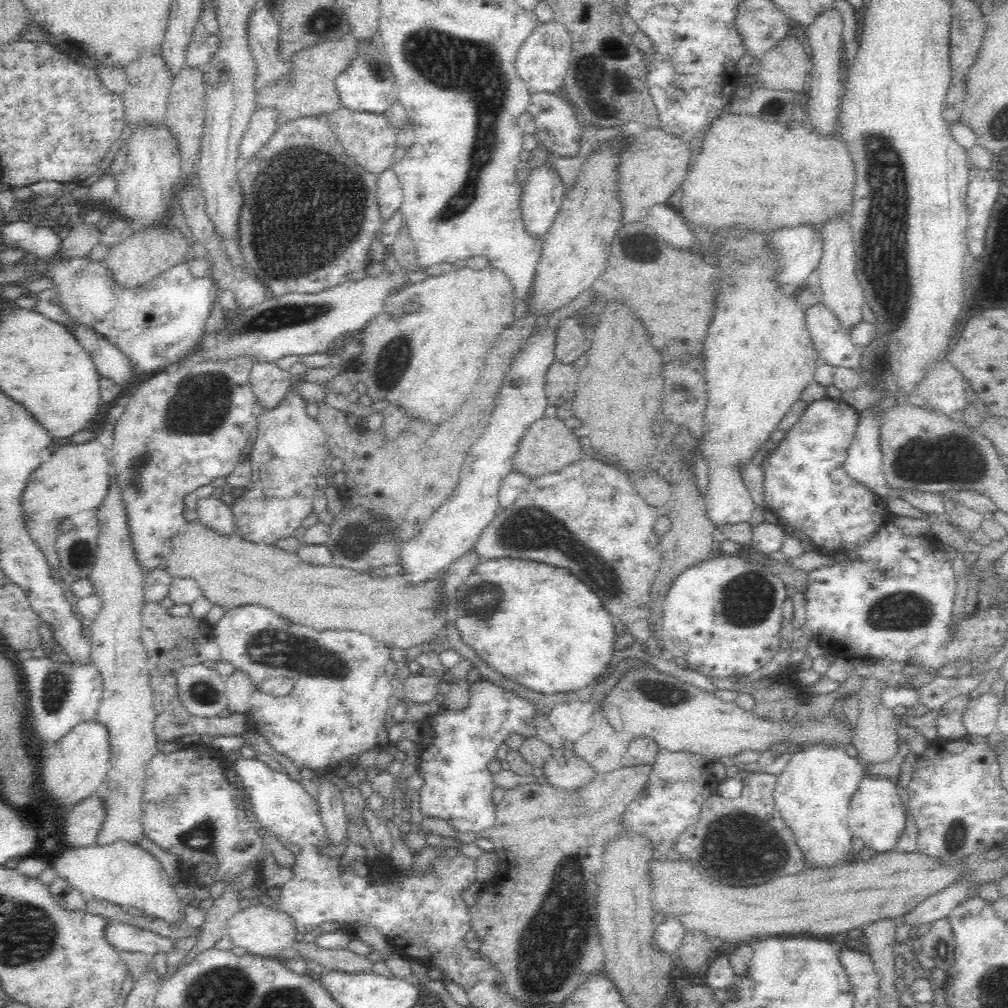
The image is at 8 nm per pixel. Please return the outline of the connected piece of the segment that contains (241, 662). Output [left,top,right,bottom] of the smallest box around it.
[213,604,394,772]

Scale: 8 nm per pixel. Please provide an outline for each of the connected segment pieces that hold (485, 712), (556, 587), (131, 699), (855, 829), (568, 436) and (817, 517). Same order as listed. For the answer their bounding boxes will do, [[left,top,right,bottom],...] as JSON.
[[417,678,536,834],[453,557,617,694],[89,482,159,844],[847,775,906,853],[513,417,584,478],[762,397,894,555]]

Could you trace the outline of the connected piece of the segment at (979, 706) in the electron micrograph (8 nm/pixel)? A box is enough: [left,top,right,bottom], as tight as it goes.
[962,693,998,734]

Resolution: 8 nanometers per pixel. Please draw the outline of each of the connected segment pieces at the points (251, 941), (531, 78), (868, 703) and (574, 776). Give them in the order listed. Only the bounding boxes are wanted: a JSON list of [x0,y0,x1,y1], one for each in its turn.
[[227,904,300,957],[515,19,571,93],[852,676,898,765],[540,744,599,791]]

